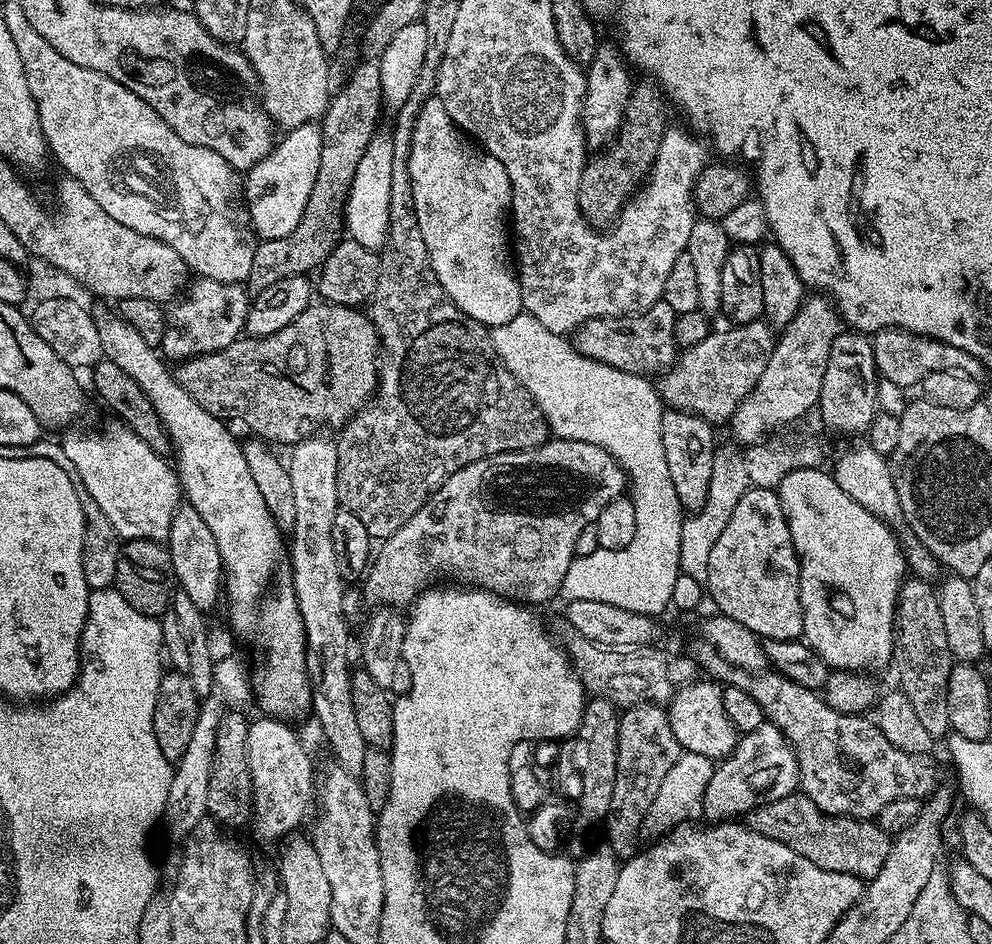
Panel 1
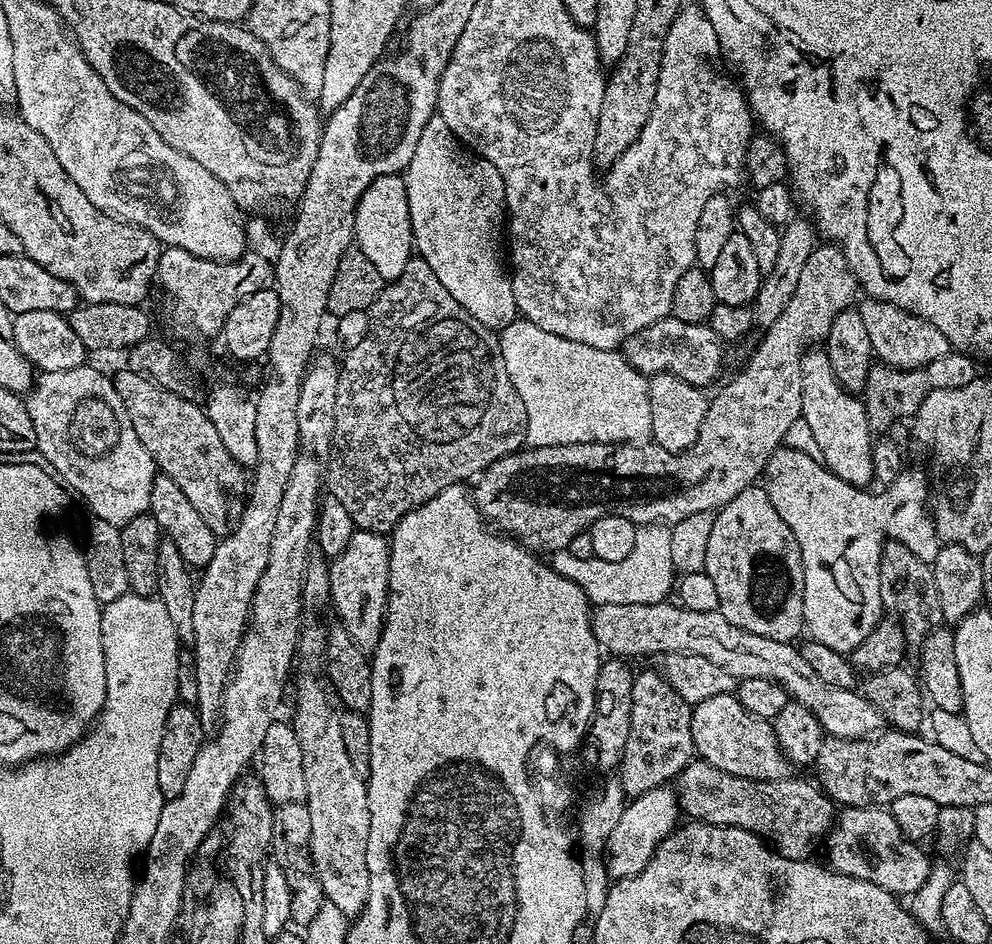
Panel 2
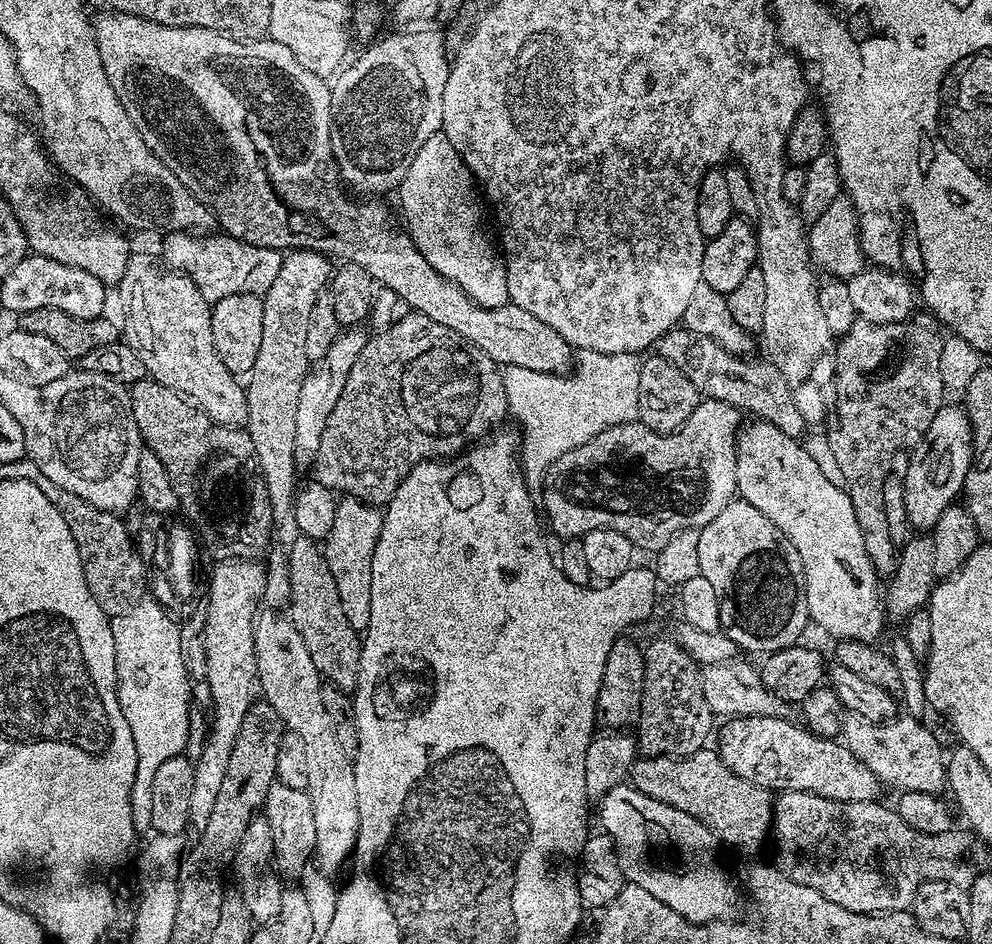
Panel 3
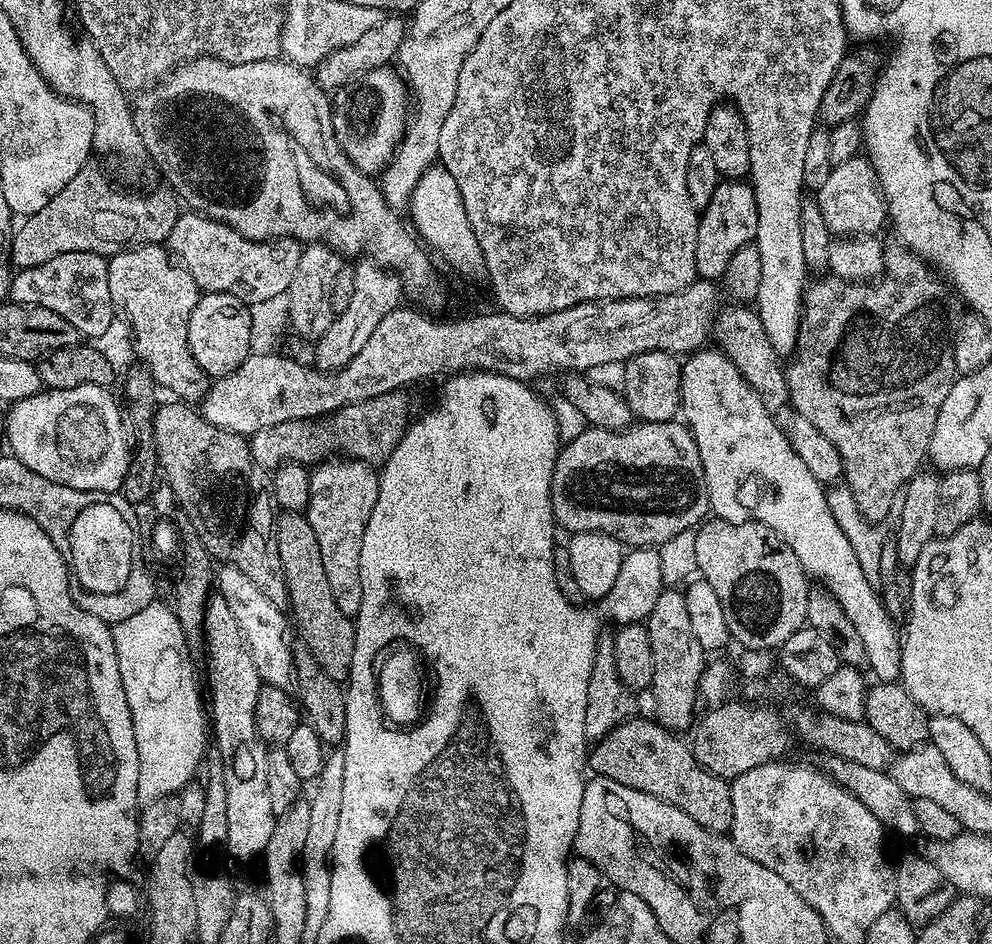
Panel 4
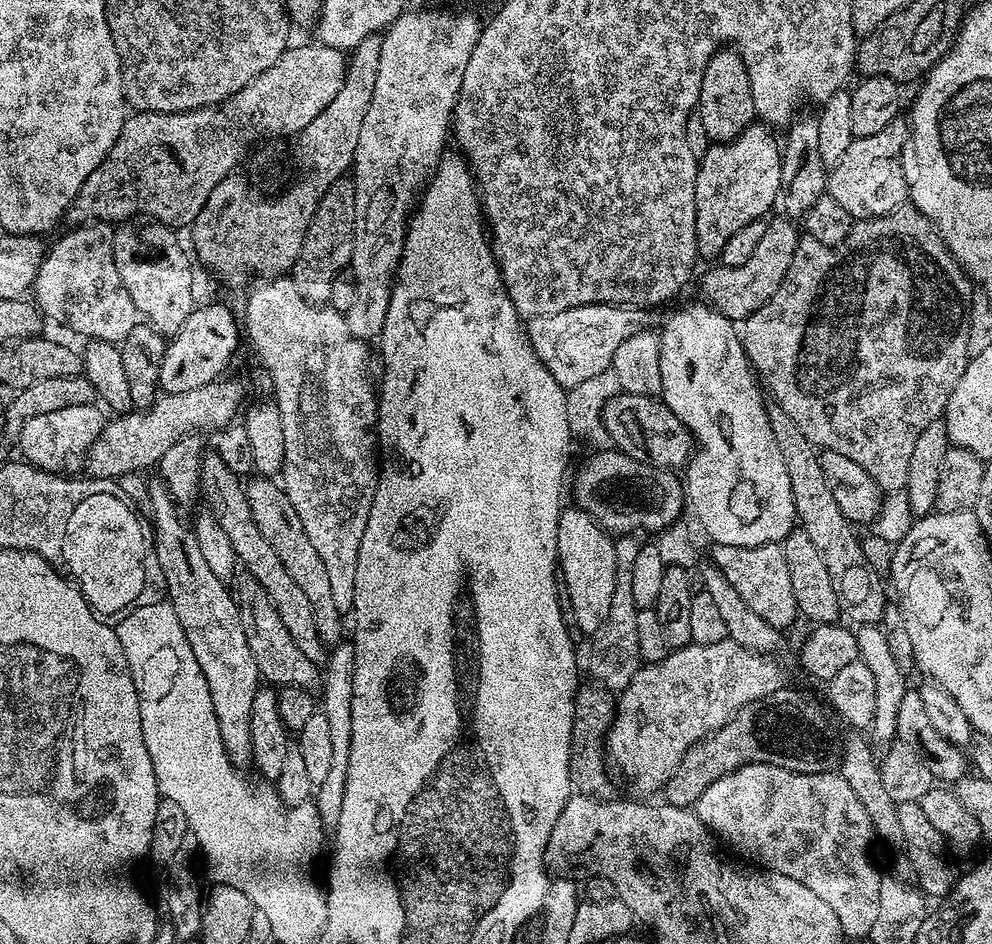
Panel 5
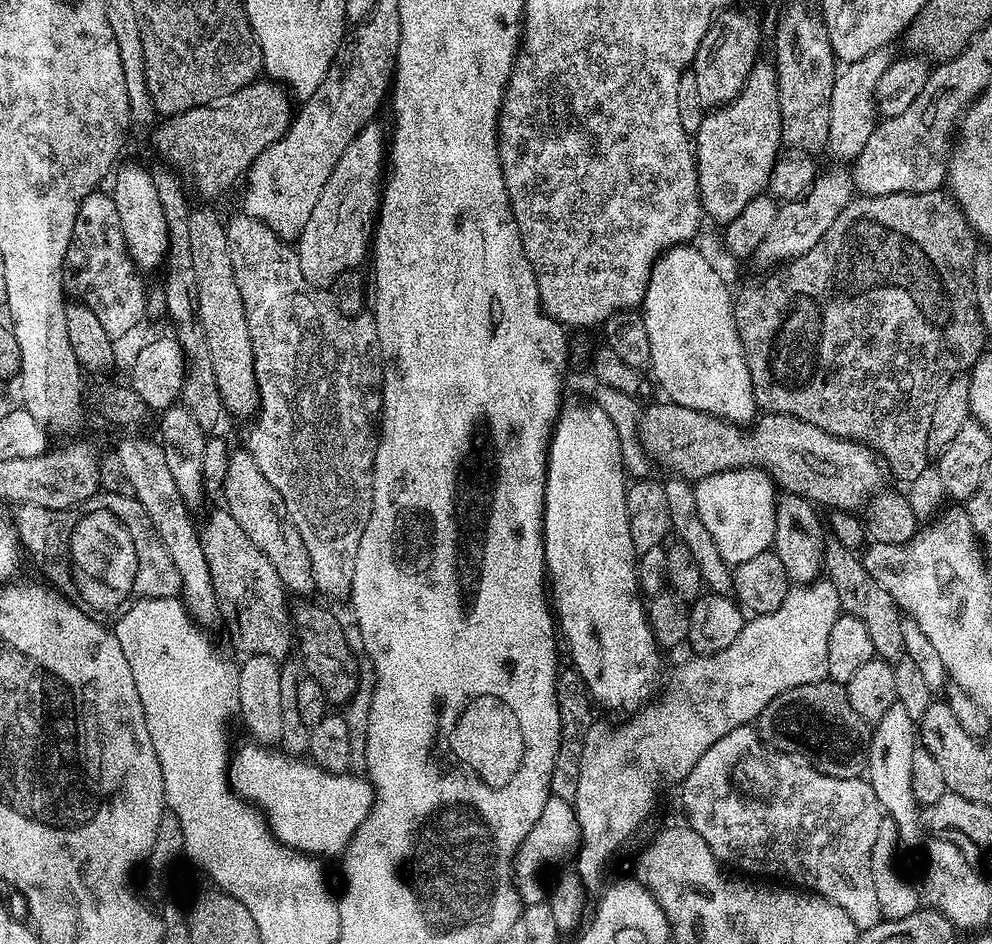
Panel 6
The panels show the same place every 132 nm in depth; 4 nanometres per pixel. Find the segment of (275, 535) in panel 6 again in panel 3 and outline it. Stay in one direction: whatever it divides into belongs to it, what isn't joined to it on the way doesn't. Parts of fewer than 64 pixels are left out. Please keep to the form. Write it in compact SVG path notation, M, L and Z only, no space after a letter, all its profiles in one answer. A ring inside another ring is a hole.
M297 535L296 541L292 544L292 549L288 552L288 595L289 602L287 615L292 624L302 634L302 642L306 642L306 651L310 653L310 658L314 661L314 666L319 670L321 677L331 687L349 694L355 693L358 682L358 666L360 665L360 646L362 643L361 633L350 626L346 618L346 613L342 610L342 601L338 598L338 586L334 586L334 574L330 574L328 559L324 556L323 547L317 541Z

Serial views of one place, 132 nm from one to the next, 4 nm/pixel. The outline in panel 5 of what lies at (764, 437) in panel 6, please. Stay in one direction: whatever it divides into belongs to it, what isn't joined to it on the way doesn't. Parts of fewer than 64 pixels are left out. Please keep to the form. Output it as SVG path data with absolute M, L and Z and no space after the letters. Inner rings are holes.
M621 391L604 405L603 421L607 439L619 451L661 470L680 470L692 459L694 441L685 424L655 396L639 396Z

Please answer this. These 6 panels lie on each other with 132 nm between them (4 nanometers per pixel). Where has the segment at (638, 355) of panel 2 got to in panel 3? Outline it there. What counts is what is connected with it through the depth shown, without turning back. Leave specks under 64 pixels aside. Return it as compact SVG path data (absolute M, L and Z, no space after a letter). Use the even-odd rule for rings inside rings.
M682 326L665 332L656 343L657 355L670 361L686 375L697 392L709 399L726 401L743 411L754 412L754 416L764 419L782 430L788 437L801 437L808 423L802 418L794 403L792 391L775 361L752 360L730 355L722 346L704 334L694 334Z

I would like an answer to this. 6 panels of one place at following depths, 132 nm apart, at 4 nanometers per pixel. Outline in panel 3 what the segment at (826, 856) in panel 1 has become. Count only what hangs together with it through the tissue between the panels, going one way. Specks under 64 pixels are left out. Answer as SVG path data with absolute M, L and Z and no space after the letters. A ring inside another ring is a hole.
M705 746L698 749L694 754L689 756L644 756L637 758L632 763L630 773L630 783L633 788L638 789L642 794L654 798L658 802L666 802L666 806L674 806L690 818L698 818L702 826L706 826L713 837L725 840L728 844L734 844L738 848L745 848L746 851L752 852L764 839L769 839L772 831L772 810L774 807L774 796L767 788L754 786L754 782L746 782L738 778L724 765L719 751Z

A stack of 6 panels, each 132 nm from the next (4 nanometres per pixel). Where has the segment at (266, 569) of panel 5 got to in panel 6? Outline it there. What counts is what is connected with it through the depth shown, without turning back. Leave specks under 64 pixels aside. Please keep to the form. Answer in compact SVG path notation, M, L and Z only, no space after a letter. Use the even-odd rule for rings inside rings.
M300 608L300 609L295 609L294 612L294 632L295 635L298 637L298 652L300 648L300 652L302 655L304 655L304 664L308 669L306 669L307 675L313 676L313 678L316 679L318 682L318 686L322 686L322 690L324 693L328 695L328 703L329 705L336 706L336 704L340 704L340 706L347 706L348 703L351 702L352 696L355 694L355 692L359 688L359 670L360 670L360 664L361 664L361 657L358 655L356 657L356 652L354 649L352 649L352 644L350 641L348 641L348 632L346 629L344 629L344 624L342 621L339 620L338 617L335 616L334 613L331 612L330 609L328 608Z

